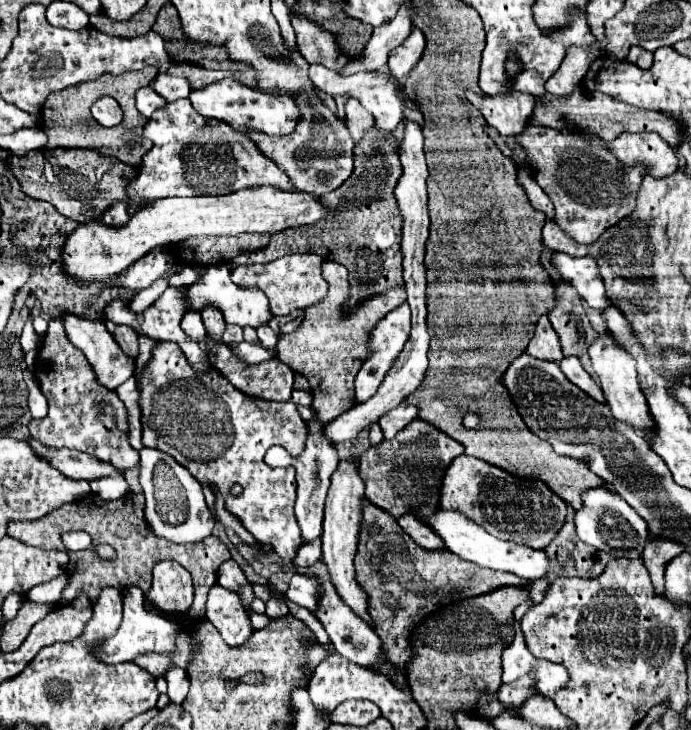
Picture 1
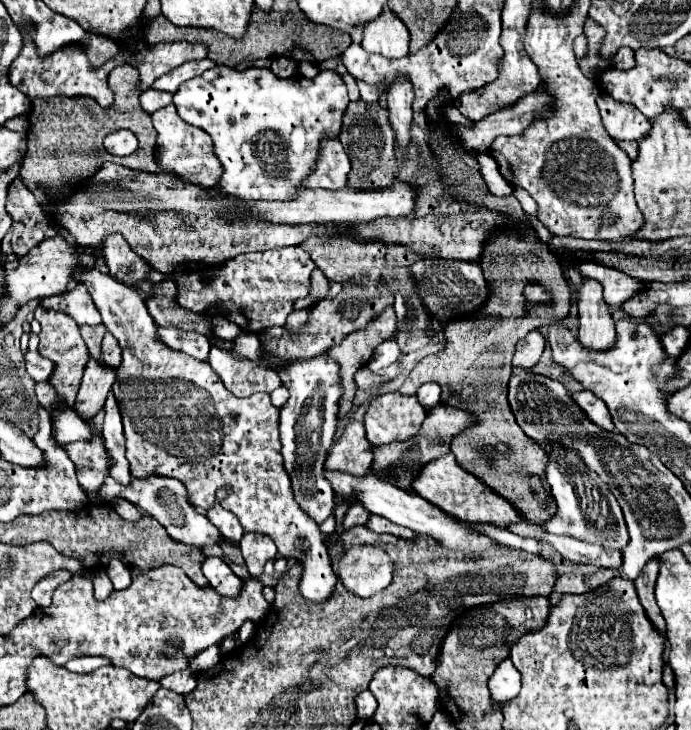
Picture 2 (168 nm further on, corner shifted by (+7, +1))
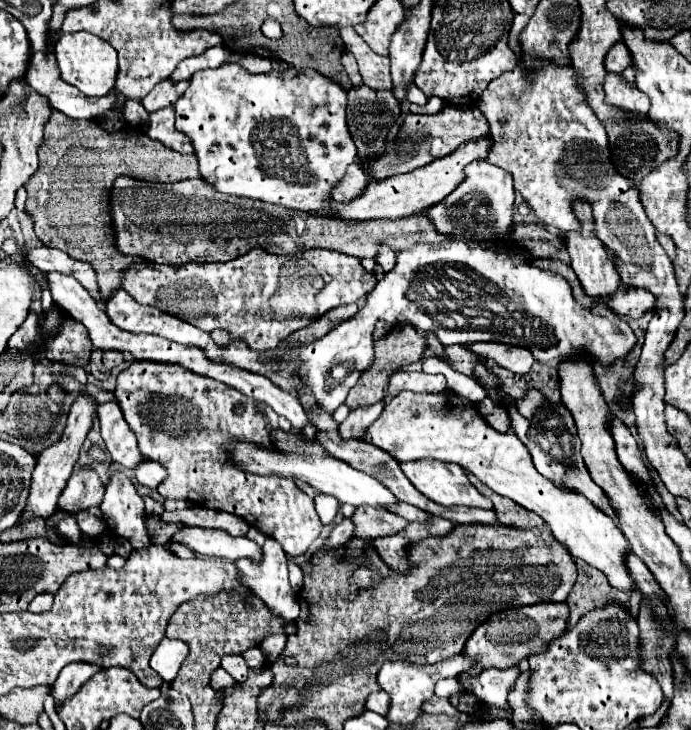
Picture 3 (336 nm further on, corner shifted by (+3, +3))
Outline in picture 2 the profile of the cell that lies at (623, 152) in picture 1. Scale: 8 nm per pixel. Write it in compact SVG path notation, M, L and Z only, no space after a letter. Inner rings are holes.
M601 93L596 99L605 129L615 141L639 141L651 131L651 121L647 121L631 105L614 100Z

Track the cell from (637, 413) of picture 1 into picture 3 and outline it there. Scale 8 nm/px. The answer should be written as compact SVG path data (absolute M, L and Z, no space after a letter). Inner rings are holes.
M577 197L573 199L573 213L575 217L579 219L581 227L577 231L569 231L565 233L565 249L571 257L571 267L573 271L577 273L583 289L587 291L589 297L593 297L595 301L607 301L609 295L613 295L617 289L619 289L619 275L615 271L615 265L613 265L613 255L609 253L609 249L601 243L601 239L597 237L595 233L595 221L593 221L593 211L591 211L591 203Z

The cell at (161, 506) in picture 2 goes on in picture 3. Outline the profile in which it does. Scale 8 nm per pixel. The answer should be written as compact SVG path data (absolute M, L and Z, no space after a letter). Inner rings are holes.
M183 527L173 541L179 541L187 545L197 555L209 555L209 557L223 557L223 559L241 559L249 557L251 561L259 563L263 557L263 551L257 543L253 543L247 537L231 537L225 531L215 529L201 529L201 527Z

